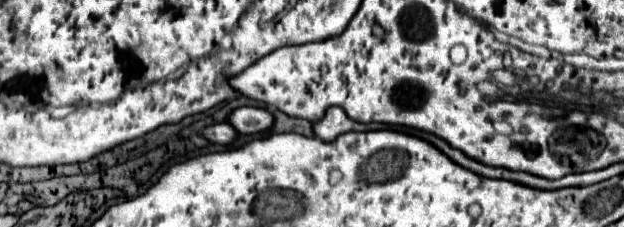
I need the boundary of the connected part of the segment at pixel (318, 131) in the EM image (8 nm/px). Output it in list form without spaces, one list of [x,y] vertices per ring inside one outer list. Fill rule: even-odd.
[[[328,108],[326,116],[314,124],[314,134],[324,142],[332,142],[344,132],[368,130],[368,128],[370,128],[368,124],[360,124],[360,122],[348,118],[348,114],[342,108]]]

